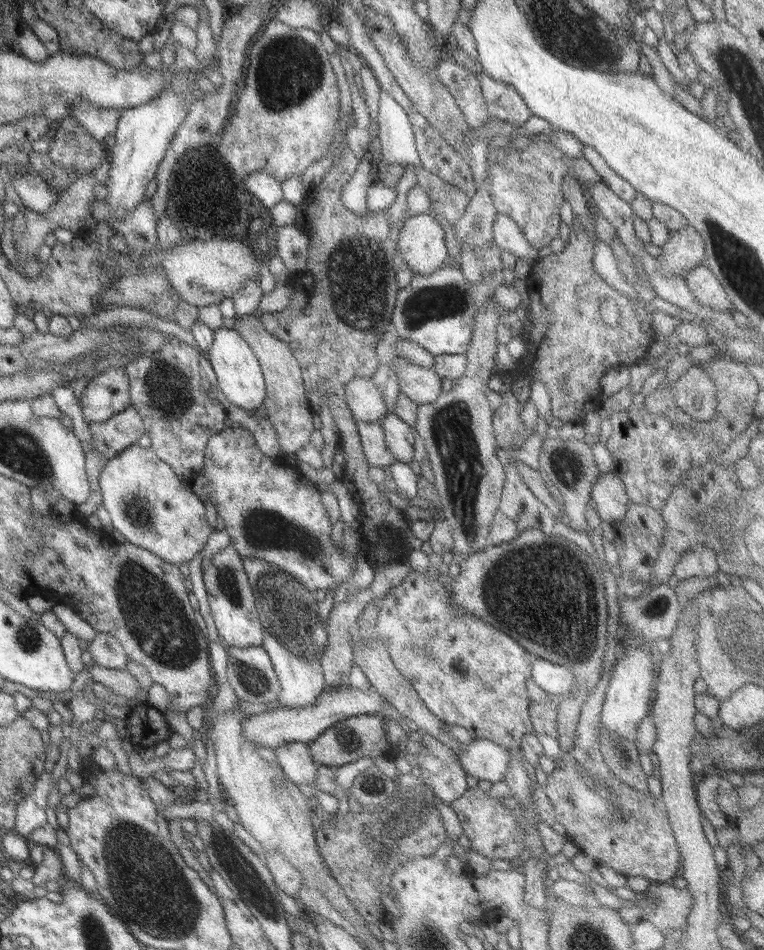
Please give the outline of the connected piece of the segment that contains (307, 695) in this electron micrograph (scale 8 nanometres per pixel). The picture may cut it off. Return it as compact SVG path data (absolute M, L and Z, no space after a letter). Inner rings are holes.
M263 630L263 637L260 647L267 654L272 669L276 674L279 683L279 694L276 698L281 707L293 708L309 706L316 700L318 694L324 689L324 678L321 672L321 665L318 659L318 653L296 655L290 653L281 642L277 642L272 634Z

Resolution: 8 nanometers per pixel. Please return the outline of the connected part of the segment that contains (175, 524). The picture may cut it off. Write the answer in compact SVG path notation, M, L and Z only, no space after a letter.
M137 442L108 459L99 473L98 485L102 506L107 511L112 527L128 544L147 550L169 564L178 566L182 562L191 561L203 549L207 536L212 532L205 518L201 498L178 478L170 466L161 462L149 447L139 447Z

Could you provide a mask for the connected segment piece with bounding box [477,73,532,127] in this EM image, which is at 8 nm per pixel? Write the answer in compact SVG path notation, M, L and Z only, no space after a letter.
M483 73L477 77L490 116L495 116L501 123L519 127L532 115L522 98L507 84L495 82Z

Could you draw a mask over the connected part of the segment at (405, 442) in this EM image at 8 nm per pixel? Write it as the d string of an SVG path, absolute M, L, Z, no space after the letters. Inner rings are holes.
M393 413L386 414L377 424L384 434L387 450L395 457L396 461L409 464L413 456L413 434L411 427L405 425Z

